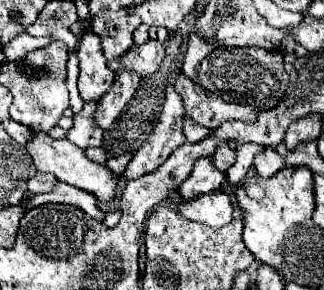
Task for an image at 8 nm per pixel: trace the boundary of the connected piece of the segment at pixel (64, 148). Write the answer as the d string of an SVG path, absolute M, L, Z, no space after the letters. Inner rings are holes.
M33 132L33 140L29 140L27 144L27 150L35 162L35 168L39 172L51 172L55 174L61 182L65 184L71 184L71 186L77 186L77 188L83 188L91 194L97 196L97 200L101 202L109 202L113 200L115 196L115 178L113 174L109 172L107 166L101 166L101 164L95 164L91 162L85 152L81 148L77 148L75 144L71 144L67 138L63 140L53 140L49 134L45 132Z

